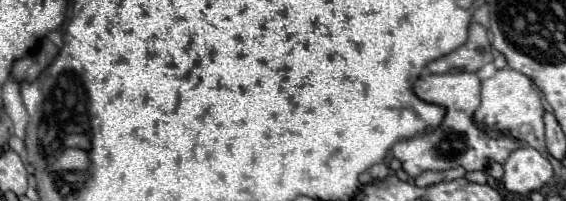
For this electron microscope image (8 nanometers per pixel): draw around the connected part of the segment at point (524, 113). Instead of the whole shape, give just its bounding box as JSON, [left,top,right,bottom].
[473,68,545,154]

